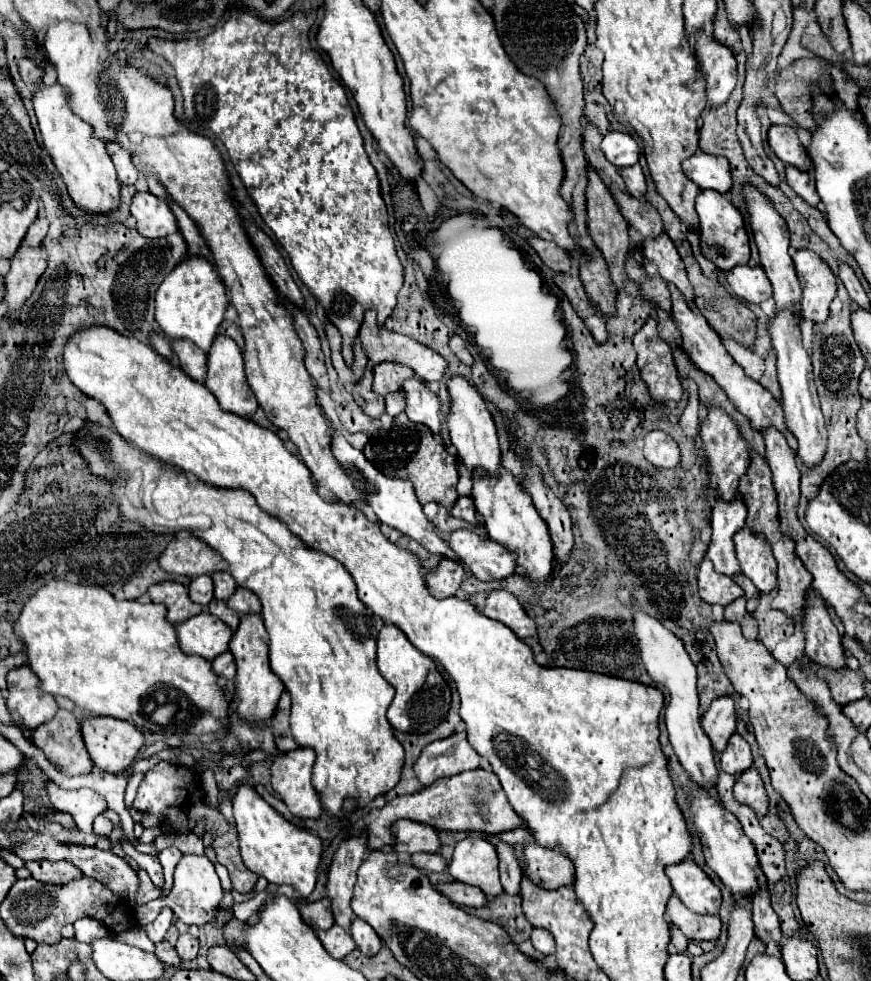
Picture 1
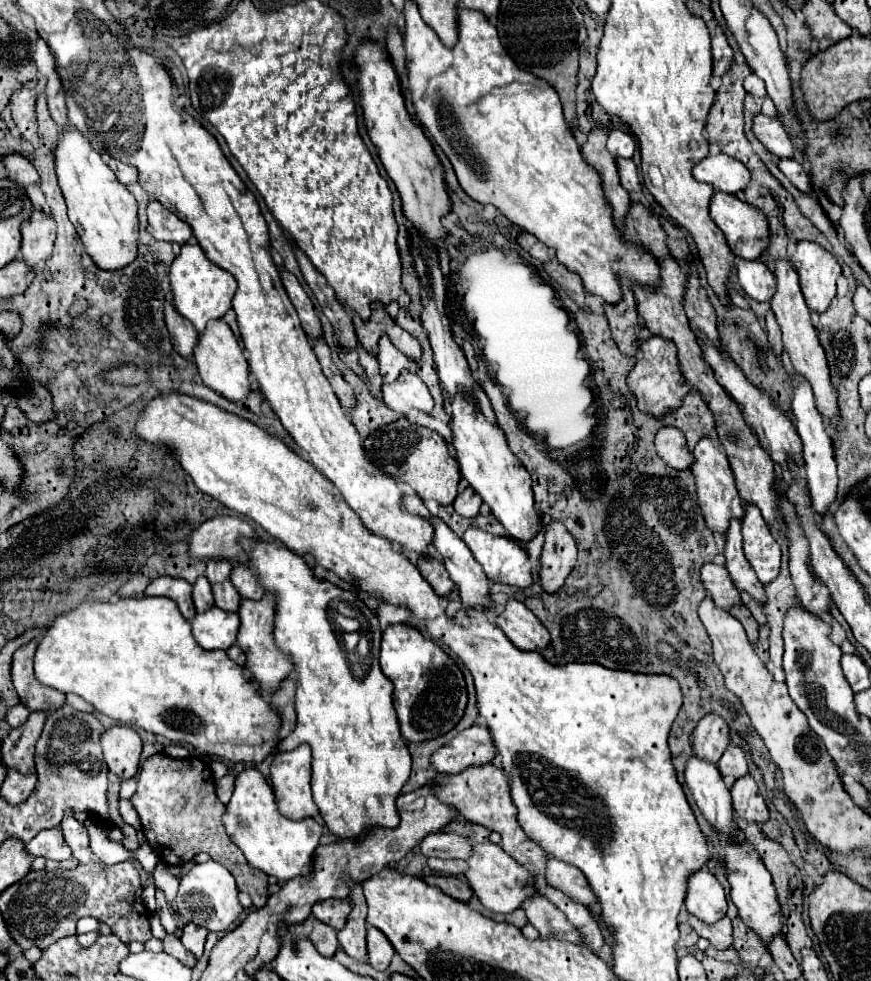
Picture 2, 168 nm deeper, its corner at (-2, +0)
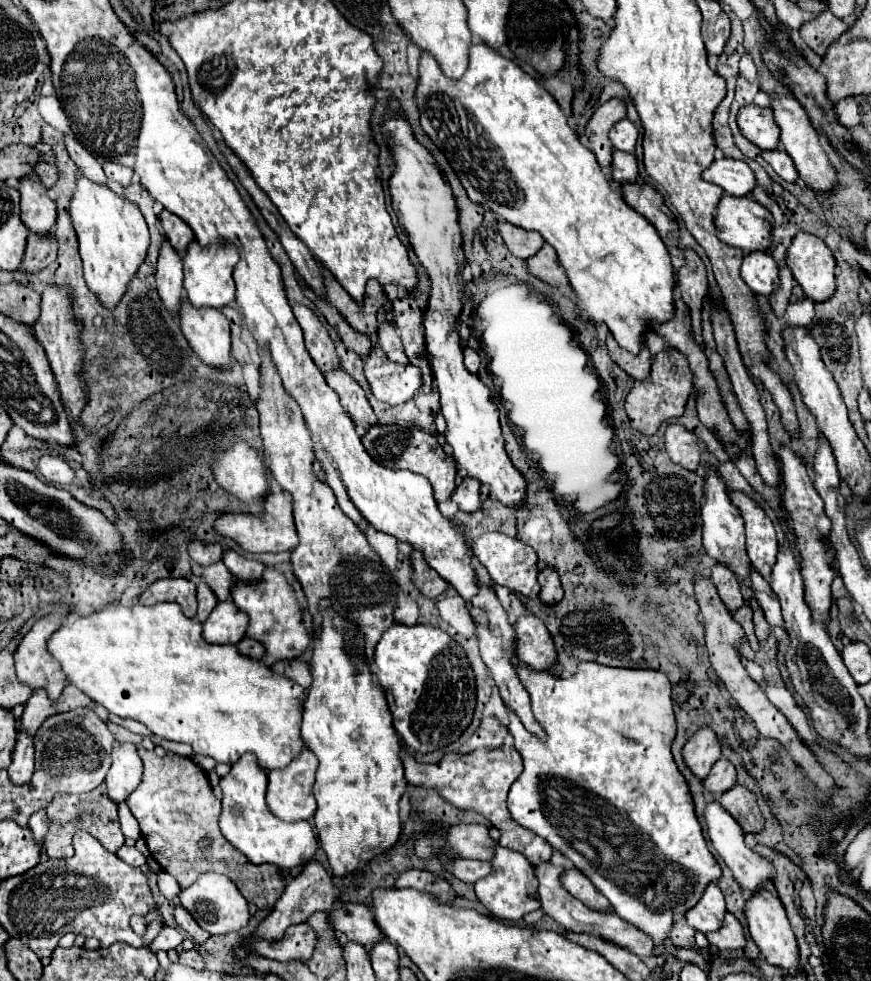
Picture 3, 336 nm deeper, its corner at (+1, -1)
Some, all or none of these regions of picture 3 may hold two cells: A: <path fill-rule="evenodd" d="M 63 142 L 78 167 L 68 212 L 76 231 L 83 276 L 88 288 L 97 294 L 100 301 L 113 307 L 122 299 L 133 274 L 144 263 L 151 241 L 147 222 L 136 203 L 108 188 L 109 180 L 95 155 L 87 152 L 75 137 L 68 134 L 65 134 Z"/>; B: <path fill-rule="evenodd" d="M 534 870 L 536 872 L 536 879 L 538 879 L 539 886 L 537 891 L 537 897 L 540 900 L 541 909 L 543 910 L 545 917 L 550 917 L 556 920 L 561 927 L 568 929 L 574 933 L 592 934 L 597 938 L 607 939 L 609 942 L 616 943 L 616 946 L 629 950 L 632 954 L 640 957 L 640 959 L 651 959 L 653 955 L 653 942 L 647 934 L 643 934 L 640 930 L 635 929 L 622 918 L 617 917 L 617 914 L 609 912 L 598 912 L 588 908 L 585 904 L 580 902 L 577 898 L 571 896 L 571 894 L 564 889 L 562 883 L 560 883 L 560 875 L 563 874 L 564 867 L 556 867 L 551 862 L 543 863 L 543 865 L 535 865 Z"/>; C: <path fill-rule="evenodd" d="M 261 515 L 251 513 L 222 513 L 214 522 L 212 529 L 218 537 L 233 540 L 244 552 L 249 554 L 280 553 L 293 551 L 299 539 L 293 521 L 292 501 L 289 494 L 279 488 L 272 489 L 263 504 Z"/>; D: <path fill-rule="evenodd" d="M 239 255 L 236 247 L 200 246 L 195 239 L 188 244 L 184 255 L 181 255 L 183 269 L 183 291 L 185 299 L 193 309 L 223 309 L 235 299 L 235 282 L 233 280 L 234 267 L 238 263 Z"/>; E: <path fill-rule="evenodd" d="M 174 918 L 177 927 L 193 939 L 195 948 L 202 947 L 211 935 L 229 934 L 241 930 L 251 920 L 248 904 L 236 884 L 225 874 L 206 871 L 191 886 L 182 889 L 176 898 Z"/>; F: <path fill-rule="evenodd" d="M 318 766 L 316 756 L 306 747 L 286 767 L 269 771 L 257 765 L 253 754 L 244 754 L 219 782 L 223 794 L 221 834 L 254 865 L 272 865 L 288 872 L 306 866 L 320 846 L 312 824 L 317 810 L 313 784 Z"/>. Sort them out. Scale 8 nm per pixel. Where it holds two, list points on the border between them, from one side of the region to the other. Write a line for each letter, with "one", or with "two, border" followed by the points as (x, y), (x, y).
A: two, border (78, 170), (80, 169), (89, 178), (106, 185)
B: one
C: one
D: one
E: two, border (176, 904), (181, 905), (200, 926), (211, 934)
F: two, border (267, 771), (264, 792), (267, 807), (287, 821), (311, 821)

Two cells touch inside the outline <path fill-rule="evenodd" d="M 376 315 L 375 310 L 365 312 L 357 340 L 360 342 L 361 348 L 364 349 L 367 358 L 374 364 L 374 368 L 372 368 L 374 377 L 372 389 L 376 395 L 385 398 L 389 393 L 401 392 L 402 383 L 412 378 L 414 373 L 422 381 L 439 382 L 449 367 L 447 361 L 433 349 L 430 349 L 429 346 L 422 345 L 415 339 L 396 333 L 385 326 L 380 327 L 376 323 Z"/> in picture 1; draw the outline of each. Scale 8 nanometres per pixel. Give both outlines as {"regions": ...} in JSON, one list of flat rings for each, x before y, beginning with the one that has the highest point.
{"regions":[[[367,310,365,312,357,340,360,342,361,348,364,349,370,362,372,364,384,362,402,363,402,365,411,368,420,380,439,382,449,367,447,361,433,351,433,349,430,349,429,346,422,345,422,343,415,341,415,339,396,333,392,329,387,329,385,326,380,327,376,323,376,315,377,312,375,310]],[[384,362,372,368,372,389,376,395,385,398,389,393,401,392,402,383,412,378,414,371,402,363]]]}

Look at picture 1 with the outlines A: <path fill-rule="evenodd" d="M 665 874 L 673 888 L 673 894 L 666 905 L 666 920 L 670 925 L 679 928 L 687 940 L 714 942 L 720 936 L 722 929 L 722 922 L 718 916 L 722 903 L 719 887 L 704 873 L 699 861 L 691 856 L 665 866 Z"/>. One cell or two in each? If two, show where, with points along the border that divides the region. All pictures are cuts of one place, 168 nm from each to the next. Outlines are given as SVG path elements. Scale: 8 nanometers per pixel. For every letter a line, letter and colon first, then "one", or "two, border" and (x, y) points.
A: two, border (673, 894), (695, 912), (717, 915)

